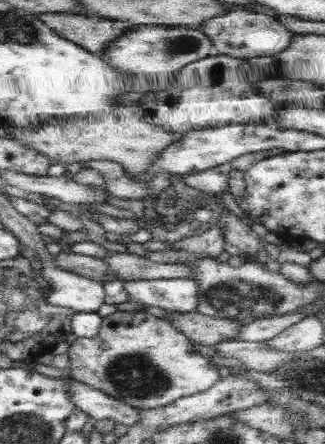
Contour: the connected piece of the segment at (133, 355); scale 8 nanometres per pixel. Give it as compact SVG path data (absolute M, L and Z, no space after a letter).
M120 311L101 317L98 333L92 337L78 337L70 344L67 357L70 361L70 379L98 388L118 401L136 410L154 409L172 403L175 399L206 391L216 381L216 369L200 355L190 351L190 342L169 320L146 312Z

